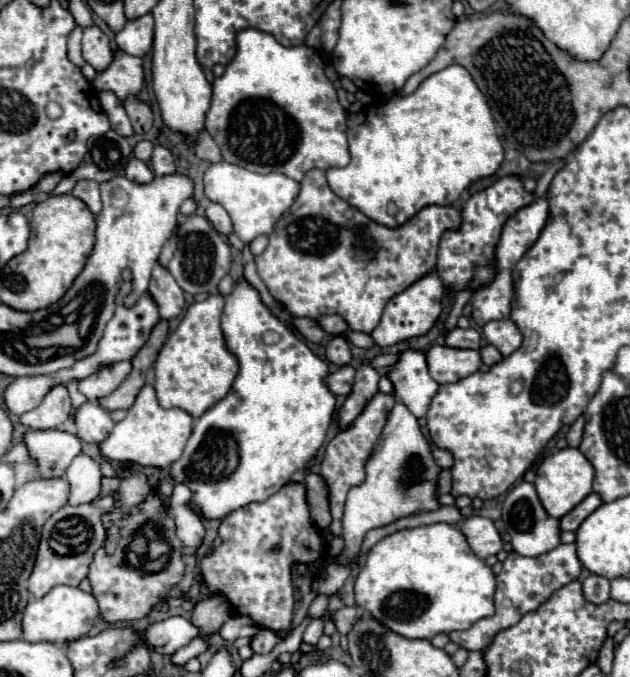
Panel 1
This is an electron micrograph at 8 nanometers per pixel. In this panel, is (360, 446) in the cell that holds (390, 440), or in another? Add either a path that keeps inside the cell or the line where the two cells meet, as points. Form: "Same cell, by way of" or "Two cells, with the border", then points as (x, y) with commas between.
Two cells, with the border (355, 486), (359, 486), (359, 484), (365, 481), (365, 466), (371, 457), (377, 440), (379, 440), (383, 433), (389, 412), (391, 412), (396, 403)

